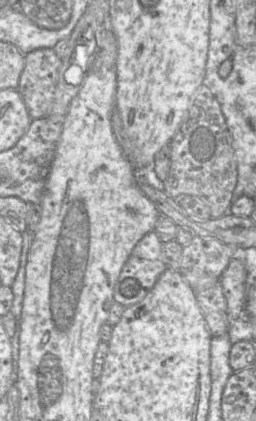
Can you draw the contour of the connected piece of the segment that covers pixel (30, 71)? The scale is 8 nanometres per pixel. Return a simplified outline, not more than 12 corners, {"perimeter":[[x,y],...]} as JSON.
{"perimeter":[[53,48],[25,54],[17,90],[31,119],[47,117],[62,59]]}

